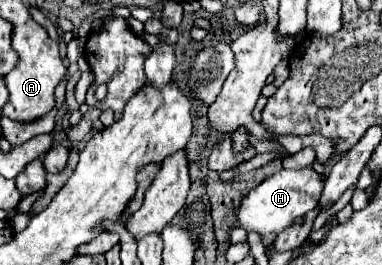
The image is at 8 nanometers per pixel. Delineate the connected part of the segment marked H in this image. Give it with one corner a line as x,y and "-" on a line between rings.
309,168
281,170
281,172
265,178
257,188
253,188
245,196
245,200
241,200
241,204
235,212
237,226
241,226
245,232
255,232
259,236
281,234
289,226
293,226
295,218
303,218
305,212
309,212
317,206
321,188
323,188
323,180
315,170
309,170

